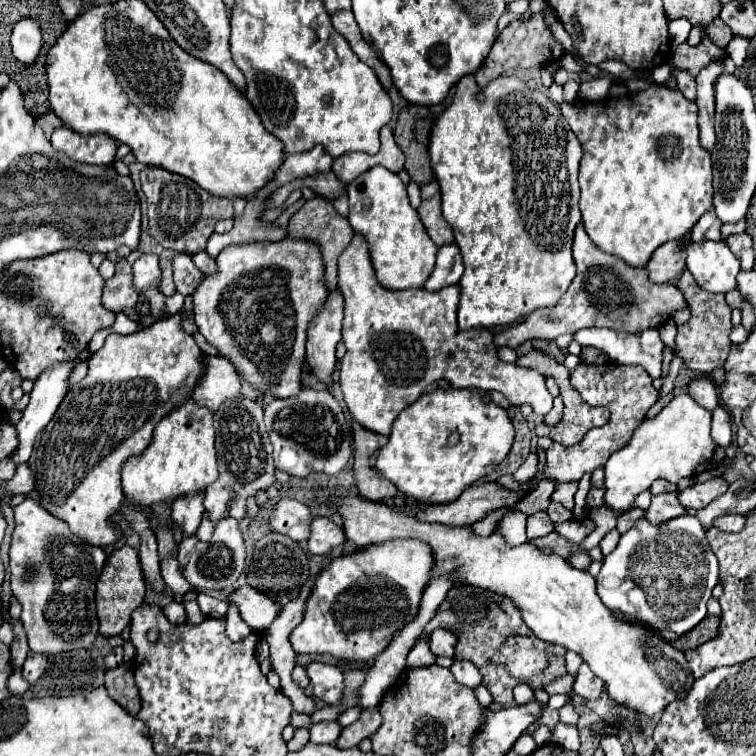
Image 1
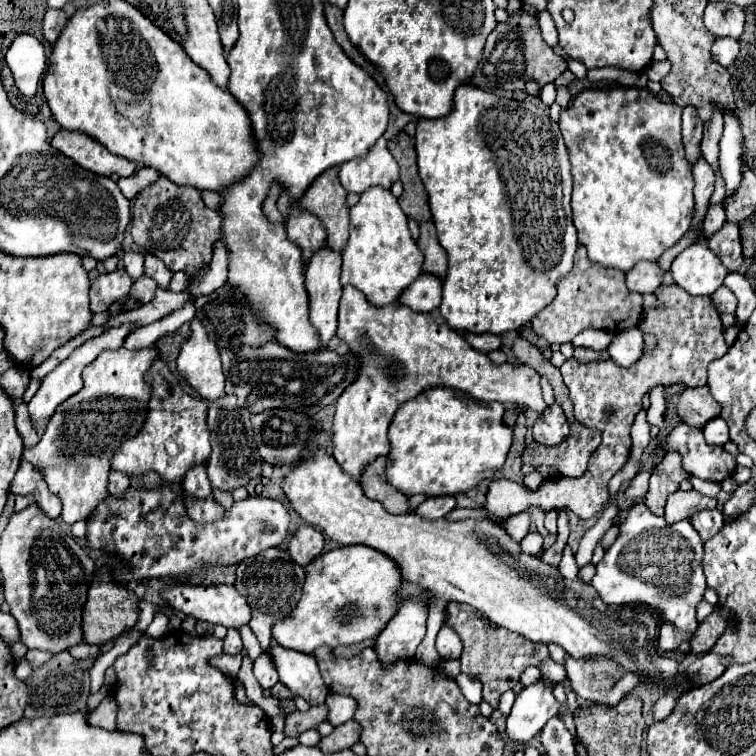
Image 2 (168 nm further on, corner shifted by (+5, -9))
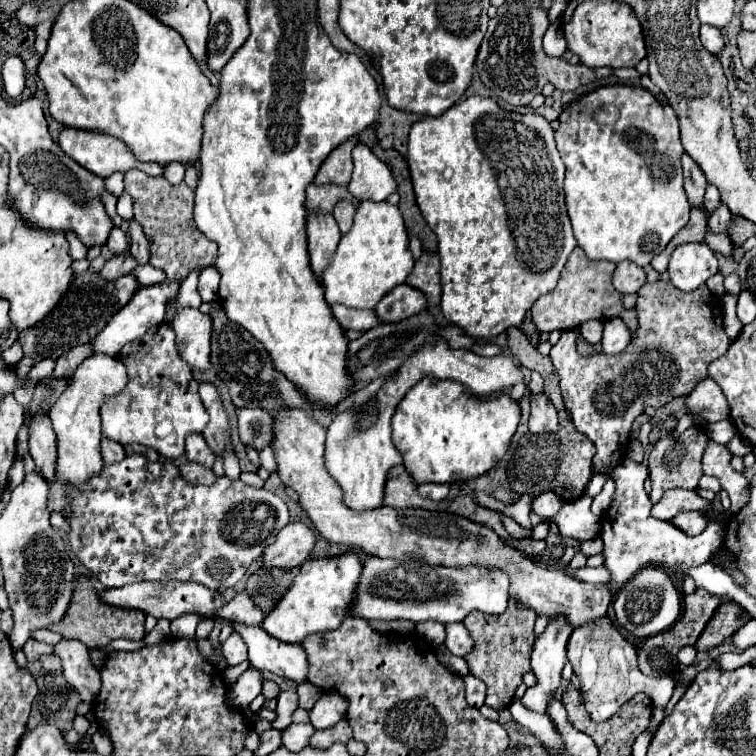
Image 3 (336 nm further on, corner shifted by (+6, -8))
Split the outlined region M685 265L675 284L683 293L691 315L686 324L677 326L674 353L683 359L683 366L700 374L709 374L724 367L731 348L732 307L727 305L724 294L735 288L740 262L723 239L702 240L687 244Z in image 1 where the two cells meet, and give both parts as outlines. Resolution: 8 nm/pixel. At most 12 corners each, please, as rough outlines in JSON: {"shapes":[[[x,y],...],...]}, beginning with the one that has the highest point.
{"shapes":[[[723,239],[689,242],[685,265],[701,289],[735,288],[739,260]],[[686,268],[675,284],[691,312],[675,355],[700,374],[724,367],[732,307]]]}

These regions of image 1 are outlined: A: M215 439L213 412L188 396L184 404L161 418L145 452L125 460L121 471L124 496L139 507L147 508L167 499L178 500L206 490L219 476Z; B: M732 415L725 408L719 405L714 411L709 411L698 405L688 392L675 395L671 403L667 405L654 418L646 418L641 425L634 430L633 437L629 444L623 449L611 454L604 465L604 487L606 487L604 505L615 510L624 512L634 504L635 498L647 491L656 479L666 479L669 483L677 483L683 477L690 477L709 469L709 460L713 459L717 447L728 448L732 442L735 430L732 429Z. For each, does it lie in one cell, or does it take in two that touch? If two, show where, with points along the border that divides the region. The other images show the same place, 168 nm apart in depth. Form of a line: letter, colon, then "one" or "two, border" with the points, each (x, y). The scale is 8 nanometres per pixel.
A: one
B: two, border (712, 411), (709, 433), (712, 439), (720, 445)

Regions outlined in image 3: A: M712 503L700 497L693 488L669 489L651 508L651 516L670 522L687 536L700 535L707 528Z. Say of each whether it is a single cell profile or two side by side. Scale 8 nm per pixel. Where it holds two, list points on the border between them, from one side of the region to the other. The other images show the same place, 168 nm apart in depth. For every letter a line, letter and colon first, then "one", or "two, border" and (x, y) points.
A: two, border (707, 513), (699, 510), (680, 511), (670, 521)

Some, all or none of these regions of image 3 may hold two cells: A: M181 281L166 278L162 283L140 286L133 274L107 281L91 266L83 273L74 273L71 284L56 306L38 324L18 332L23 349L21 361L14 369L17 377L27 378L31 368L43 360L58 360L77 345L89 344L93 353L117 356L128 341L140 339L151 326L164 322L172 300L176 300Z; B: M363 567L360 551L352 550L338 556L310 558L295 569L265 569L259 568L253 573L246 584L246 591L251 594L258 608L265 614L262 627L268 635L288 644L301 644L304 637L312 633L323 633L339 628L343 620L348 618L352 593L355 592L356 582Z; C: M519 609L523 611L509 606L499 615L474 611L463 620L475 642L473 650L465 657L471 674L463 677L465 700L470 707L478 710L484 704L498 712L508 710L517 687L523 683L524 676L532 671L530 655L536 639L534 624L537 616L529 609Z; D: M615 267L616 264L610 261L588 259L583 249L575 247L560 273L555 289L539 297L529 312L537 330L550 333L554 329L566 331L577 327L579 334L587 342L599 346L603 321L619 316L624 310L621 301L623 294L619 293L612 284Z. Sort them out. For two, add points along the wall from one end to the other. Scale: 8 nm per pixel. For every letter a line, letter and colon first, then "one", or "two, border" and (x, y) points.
A: two, border (139, 285), (127, 302), (89, 343)
B: two, border (300, 567), (288, 587), (265, 615)
C: two, border (471, 674), (476, 676), (485, 686), (484, 703)
D: two, border (602, 321), (597, 318), (585, 320), (578, 328)

